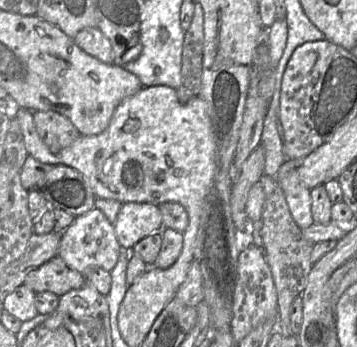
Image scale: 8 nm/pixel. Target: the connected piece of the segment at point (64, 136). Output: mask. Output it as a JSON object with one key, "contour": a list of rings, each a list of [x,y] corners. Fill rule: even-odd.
{"contour":[[[34,111],[36,131],[53,154],[69,147],[81,135],[69,118],[55,111]]]}

